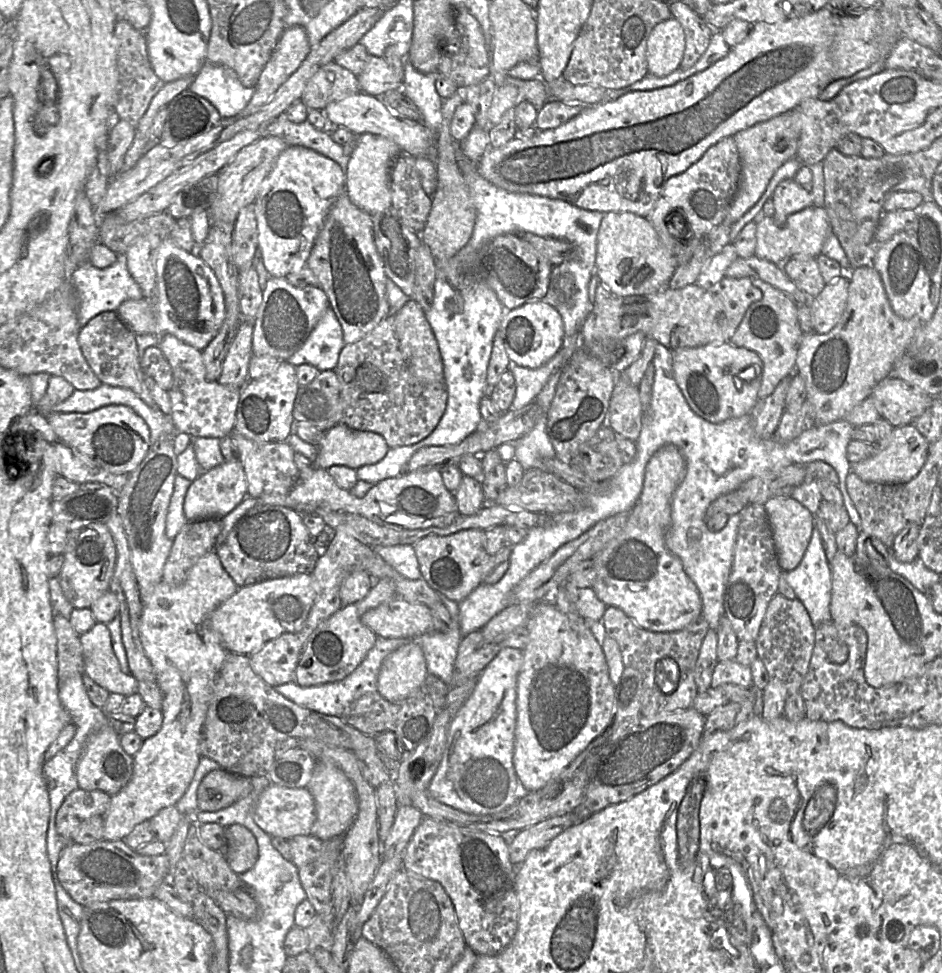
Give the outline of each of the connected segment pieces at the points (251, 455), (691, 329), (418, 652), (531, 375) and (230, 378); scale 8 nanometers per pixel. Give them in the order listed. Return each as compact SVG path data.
M234 430L228 436L239 450L248 496L259 498L264 495L287 495L299 480L299 472L294 463L295 452L287 442L254 442Z
M725 276L712 288L705 290L696 284L690 284L680 289L663 288L648 295L629 297L614 297L604 304L594 305L581 328L581 346L603 364L611 367L624 354L623 341L636 333L642 333L646 338L664 345L672 353L684 348L701 347L708 344L728 342L742 322L748 308L754 302L760 301L763 294L753 285L750 277L731 278Z
M407 644L390 653L382 662L377 691L390 702L406 699L428 675L424 653L419 645Z
M562 347L550 361L536 369L510 365L507 370L512 372L516 383L516 392L511 410L520 410L535 400L550 377L566 366L563 357L565 352L566 348Z
M242 320L224 360L218 382L229 388L243 388L248 378L252 353L254 322Z

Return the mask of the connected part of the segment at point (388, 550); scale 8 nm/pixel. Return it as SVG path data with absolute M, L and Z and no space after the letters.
M412 545L375 546L373 550L407 579L422 579L419 563Z

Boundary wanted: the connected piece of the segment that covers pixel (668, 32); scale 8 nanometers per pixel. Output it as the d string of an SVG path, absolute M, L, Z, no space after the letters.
M671 17L651 31L646 49L648 74L664 77L679 68L685 50L685 33L680 22Z

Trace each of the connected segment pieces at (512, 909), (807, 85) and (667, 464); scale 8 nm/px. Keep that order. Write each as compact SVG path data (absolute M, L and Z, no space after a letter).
M424 816L404 851L403 867L441 884L452 901L465 942L476 955L497 955L512 941L518 928L517 866L511 862L508 844L501 837Z
M882 5L875 6L866 12L859 9L844 11L811 11L799 17L782 21L756 21L750 23L747 37L734 46L729 53L709 68L677 82L672 86L649 91L628 92L617 99L605 100L596 105L588 105L578 115L560 126L548 130L537 131L531 138L514 138L500 148L490 148L477 164L478 174L491 184L513 193L528 193L553 199L563 200L585 210L608 212L631 212L647 218L659 198L666 181L674 175L686 171L697 162L714 144L724 138L734 137L738 132L758 123L766 122L782 113L792 111L802 101L817 98L831 84L844 82L857 73L870 68L879 61L885 61L893 47L903 37L896 19Z
M676 446L658 449L646 466L642 494L630 510L624 529L591 559L597 573L592 587L597 597L607 606L620 608L639 627L651 632L680 631L702 614L696 584L666 546L672 496L686 472L685 459Z

